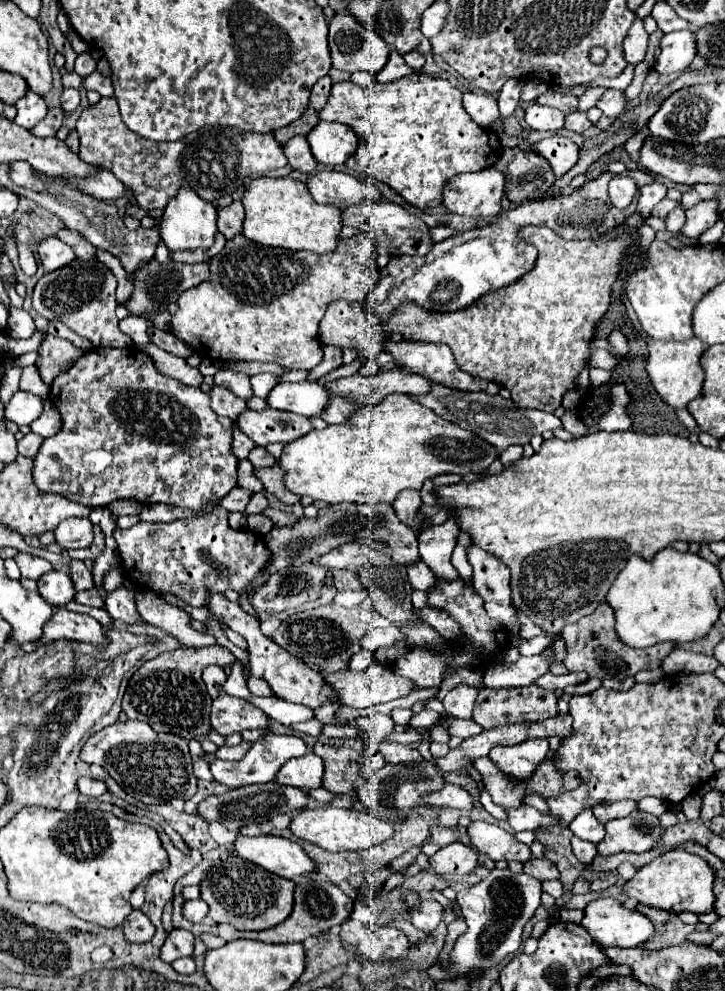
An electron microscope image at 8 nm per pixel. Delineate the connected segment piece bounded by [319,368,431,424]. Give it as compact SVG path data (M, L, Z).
M387 370L387 372L377 372L371 378L363 378L361 374L355 376L347 376L347 378L339 378L333 382L327 382L325 388L329 388L329 406L325 406L325 410L319 414L327 424L343 424L349 420L349 416L369 404L377 404L381 402L385 396L389 396L391 392L401 392L401 394L427 394L431 384L427 378L419 376L419 374L409 374L407 370Z

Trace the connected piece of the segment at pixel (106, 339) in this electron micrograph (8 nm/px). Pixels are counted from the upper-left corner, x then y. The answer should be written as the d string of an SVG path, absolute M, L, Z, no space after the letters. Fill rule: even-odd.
M75 260L63 270L55 270L45 274L33 292L33 308L39 316L47 320L59 320L79 336L89 338L97 346L125 348L131 344L131 338L119 330L115 316L115 274L101 262L81 262Z

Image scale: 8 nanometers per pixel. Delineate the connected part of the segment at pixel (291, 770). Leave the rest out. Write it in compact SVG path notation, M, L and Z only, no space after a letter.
M315 752L287 760L277 772L277 782L285 786L299 786L305 790L319 788L323 778L323 760Z

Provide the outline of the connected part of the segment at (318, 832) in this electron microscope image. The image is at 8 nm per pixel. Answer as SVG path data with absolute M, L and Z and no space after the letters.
M331 804L321 808L307 808L301 810L289 824L289 830L301 838L307 840L323 850L329 852L341 852L341 850L365 850L375 844L385 842L393 836L393 826L385 820L375 818L371 812L365 810L347 810L347 808L335 808Z

